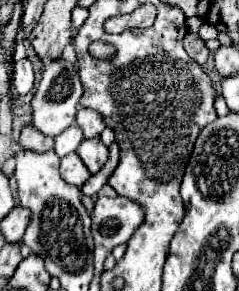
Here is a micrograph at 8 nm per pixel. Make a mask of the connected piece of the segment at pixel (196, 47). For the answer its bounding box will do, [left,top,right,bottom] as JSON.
[184,33,210,67]

